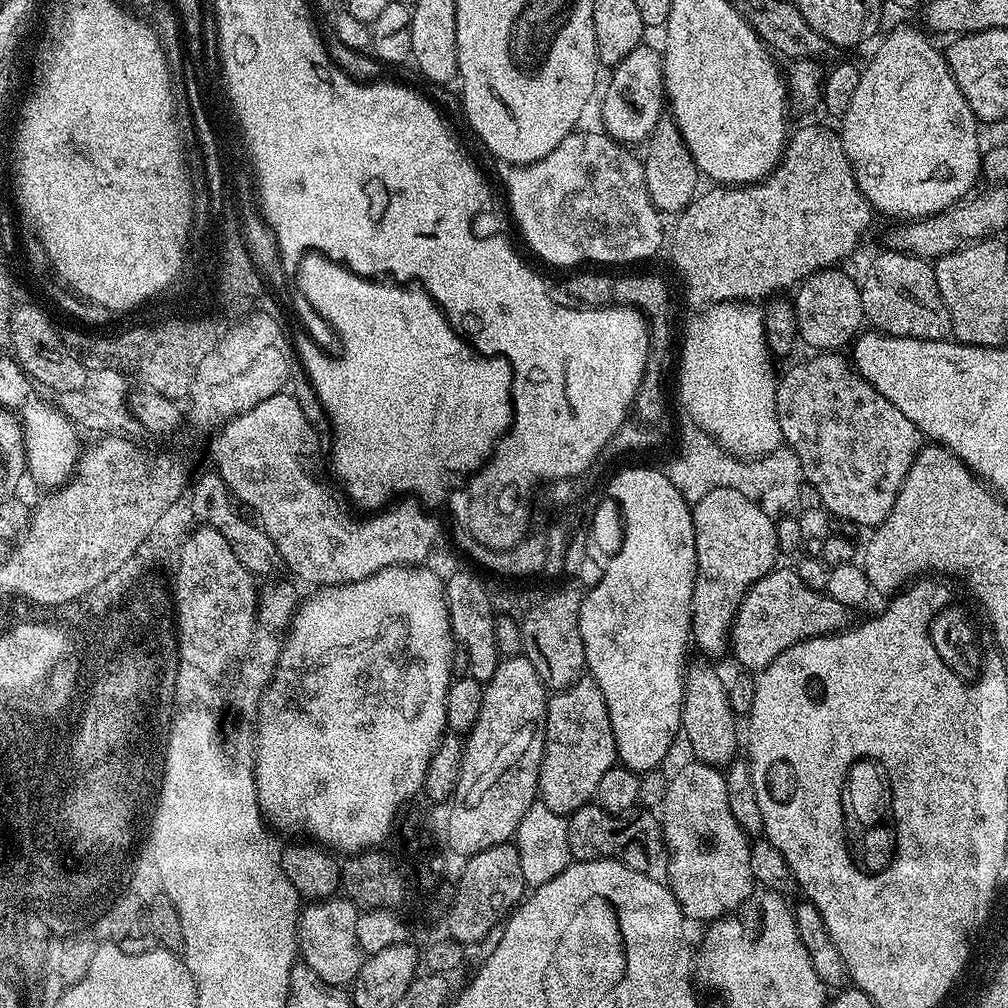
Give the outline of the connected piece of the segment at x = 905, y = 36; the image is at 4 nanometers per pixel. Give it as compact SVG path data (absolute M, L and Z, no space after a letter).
M912 24L898 25L881 42L880 49L872 56L872 61L868 65L863 65L858 88L842 115L841 124L838 125L840 141L846 150L846 158L854 170L854 178L858 182L860 192L877 213L885 212L888 216L901 216L899 219L904 222L916 221L921 217L932 216L937 212L947 212L952 205L961 203L973 191L971 188L975 186L976 178L978 180L982 174L982 147L980 148L980 136L976 133L976 127L978 127L976 115L970 110L966 98L962 98L962 90L958 90L958 82L954 82L945 53L941 49L939 52L932 45L931 38L933 39L923 27L917 26L915 28Z

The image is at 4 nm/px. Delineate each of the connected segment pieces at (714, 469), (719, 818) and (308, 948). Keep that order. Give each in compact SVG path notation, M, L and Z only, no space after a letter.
M688 422L685 425L680 432L680 457L673 462L672 468L667 469L667 474L689 506L706 498L710 490L729 488L756 501L767 516L776 518L793 511L791 508L799 502L806 481L802 466L791 448L781 446L764 456L741 458L729 454L711 434L703 432L696 424Z
M693 762L668 776L662 805L662 831L666 857L668 856L666 883L672 889L672 896L678 902L680 911L689 921L722 920L735 913L739 904L747 902L754 886L751 870L752 845L749 833L744 832L742 826L738 826L738 818L734 818L734 813L730 810L724 773L717 765Z
M340 894L333 896L331 900L309 903L301 911L298 925L298 952L303 963L308 964L310 970L314 970L314 974L318 974L318 978L322 978L322 982L348 986L360 973L360 967L363 966L366 959L365 953L361 952L358 946L358 918L360 913L361 909L357 905Z

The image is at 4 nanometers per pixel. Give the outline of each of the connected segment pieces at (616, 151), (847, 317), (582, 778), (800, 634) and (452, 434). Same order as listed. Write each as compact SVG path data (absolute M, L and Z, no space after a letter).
M573 130L569 136L562 138L562 142L558 142L558 146L554 146L554 150L550 150L550 154L546 154L546 158L538 158L538 162L533 164L522 164L511 169L512 172L508 176L508 204L512 207L512 216L516 219L516 224L520 227L520 232L524 235L524 240L545 260L548 264L553 264L556 268L572 268L584 266L589 260L589 265L604 266L600 264L632 264L635 260L648 260L660 247L664 244L664 224L662 221L662 213L654 206L654 202L650 202L650 194L646 190L646 174L644 173L644 165L641 157L636 156L635 151L629 150L618 140L613 140L607 132L597 130L597 132L580 132L581 130Z
M839 267L823 268L800 281L795 289L799 339L803 343L805 340L812 350L840 350L843 344L844 347L851 345L865 323L860 284L840 271Z
M585 674L568 688L561 688L555 694L549 695L544 723L544 753L538 778L540 802L558 815L567 817L595 797L602 774L613 768L617 760L614 730L610 726L610 710L606 710L606 698L602 698L602 690L591 675Z
M777 566L767 572L761 580L754 582L754 586L750 586L750 590L742 598L736 621L732 624L730 652L731 655L736 655L741 669L762 670L767 664L774 662L774 658L778 658L778 654L782 654L787 648L798 642L815 636L832 636L835 632L844 631L850 624L848 616L850 616L849 609L844 608L842 602L834 602L834 598L830 598L827 591L806 586L791 567Z
M316 252L309 256L308 260L302 261L302 266L298 268L297 280L307 301L314 306L318 314L329 323L335 332L339 347L347 346L348 348L348 356L340 352L335 360L328 357L331 355L324 354L321 360L316 356L310 357L309 355L303 361L304 372L311 380L317 398L321 400L327 416L327 423L330 425L330 431L332 430L330 468L332 464L333 469L331 468L331 471L334 476L334 471L336 471L335 479L338 484L338 479L340 479L339 487L342 489L343 495L353 505L361 504L362 507L368 508L364 510L383 509L393 499L392 495L400 498L405 494L425 505L438 506L442 502L444 488L448 488L448 484L456 484L456 476L460 476L460 472L468 472L468 468L476 468L476 464L480 464L480 460L484 460L484 456L488 456L488 448L492 448L492 440L496 440L496 432L500 432L500 428L504 428L504 424L508 424L508 368L512 363L505 356L486 356L483 352L477 352L467 339L448 323L444 312L436 303L436 299L433 298L426 286L422 286L420 280L393 276L378 278L372 284L368 284L368 280L356 280L356 276L348 276L348 272L344 272L344 268L340 268L342 263L344 262L338 258L325 256L323 252Z

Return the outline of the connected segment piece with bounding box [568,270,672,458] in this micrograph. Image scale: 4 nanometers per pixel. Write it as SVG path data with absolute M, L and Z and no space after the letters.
M580 270L568 280L568 292L573 301L584 306L635 306L644 313L650 325L648 364L632 411L614 438L602 449L604 456L623 457L623 452L636 452L639 448L652 448L668 428L668 396L664 393L664 355L668 352L668 323L672 320L672 296L656 276L603 276L600 270Z

